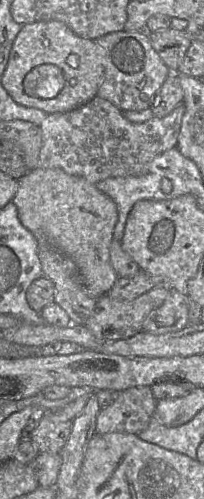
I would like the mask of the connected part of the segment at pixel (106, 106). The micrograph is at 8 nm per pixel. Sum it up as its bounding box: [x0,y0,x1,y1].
[38,95,185,183]

